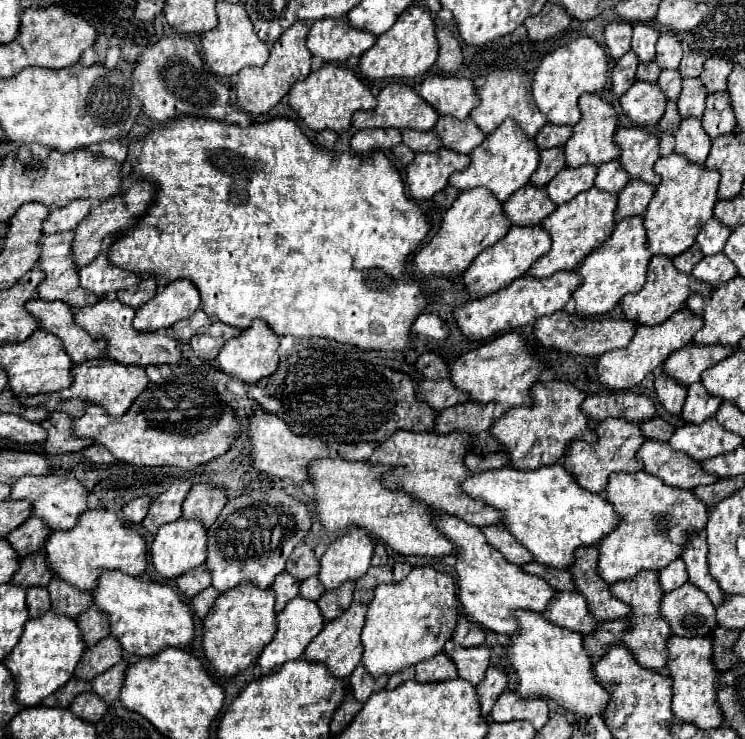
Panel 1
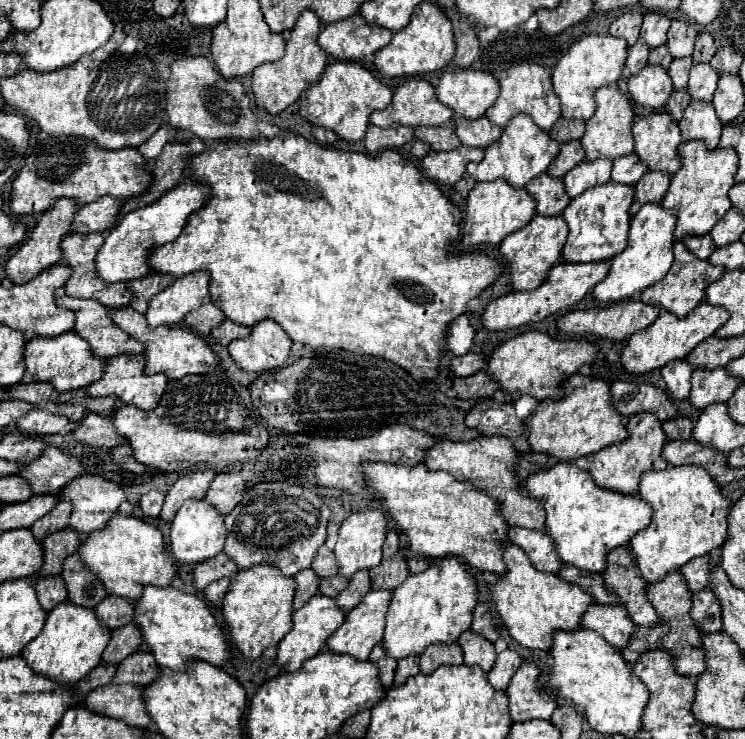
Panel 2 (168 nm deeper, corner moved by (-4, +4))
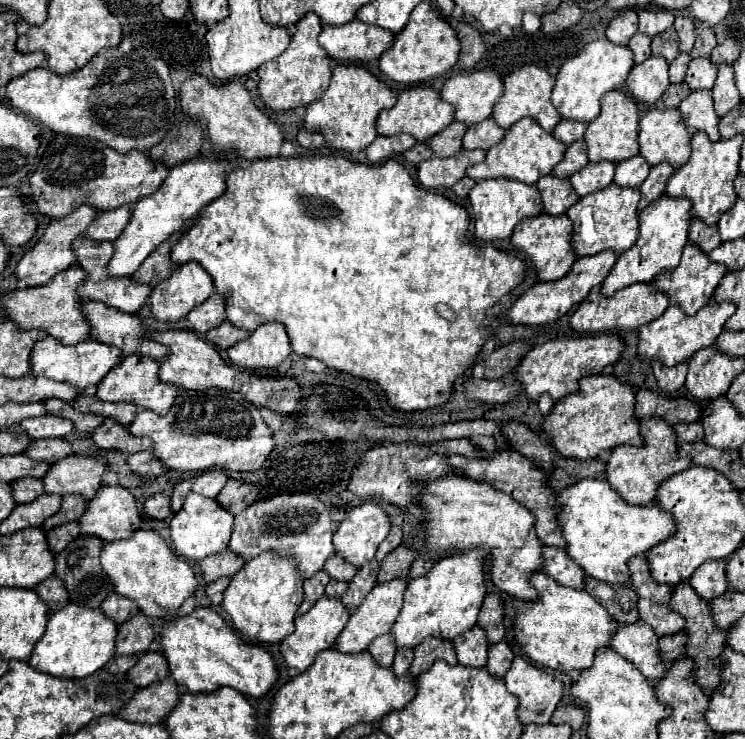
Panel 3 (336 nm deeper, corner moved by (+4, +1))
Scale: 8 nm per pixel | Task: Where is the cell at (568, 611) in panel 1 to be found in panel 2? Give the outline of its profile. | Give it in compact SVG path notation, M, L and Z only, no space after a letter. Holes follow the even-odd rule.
M592 603L582 613L584 627L596 631L600 637L604 637L612 647L624 647L634 633L634 623L624 613L622 605L602 605Z

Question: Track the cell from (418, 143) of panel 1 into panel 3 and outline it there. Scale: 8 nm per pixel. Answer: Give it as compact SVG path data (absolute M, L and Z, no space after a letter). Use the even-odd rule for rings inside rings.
M456 120L448 128L438 132L434 138L430 138L428 144L434 150L434 156L438 156L438 158L454 156L462 148L462 138L464 138L466 130L468 130L468 126Z

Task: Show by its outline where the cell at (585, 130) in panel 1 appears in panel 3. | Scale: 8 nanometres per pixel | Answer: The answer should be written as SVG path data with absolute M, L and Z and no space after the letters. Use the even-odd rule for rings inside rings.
M622 90L608 92L602 98L602 112L600 116L588 124L586 130L586 144L588 144L588 158L590 162L604 162L610 160L614 164L632 158L638 154L638 130L640 130L640 112L636 102Z

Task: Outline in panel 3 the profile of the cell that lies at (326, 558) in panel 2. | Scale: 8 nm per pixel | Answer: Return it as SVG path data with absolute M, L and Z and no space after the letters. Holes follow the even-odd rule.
M336 554L336 556L332 556L332 560L328 560L328 564L324 566L324 570L326 570L332 578L336 578L336 580L346 580L346 582L350 582L358 568L356 568L354 564L350 564L346 558L342 558L342 556Z

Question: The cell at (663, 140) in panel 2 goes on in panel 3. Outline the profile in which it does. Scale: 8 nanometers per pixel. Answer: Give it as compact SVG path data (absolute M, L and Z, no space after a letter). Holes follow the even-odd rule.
M652 108L640 120L640 156L650 166L660 162L684 166L692 154L690 140L692 132L678 108Z

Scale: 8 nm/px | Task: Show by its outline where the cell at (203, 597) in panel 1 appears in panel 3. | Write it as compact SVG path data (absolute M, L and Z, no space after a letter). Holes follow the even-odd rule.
M228 576L218 578L216 582L208 584L206 594L208 594L208 598L210 598L212 604L220 604L220 602L222 602L222 598L224 598L224 590L228 588L228 584L230 584L230 578L228 578Z

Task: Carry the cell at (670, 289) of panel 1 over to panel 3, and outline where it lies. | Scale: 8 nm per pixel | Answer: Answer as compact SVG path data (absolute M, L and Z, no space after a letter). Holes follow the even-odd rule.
M688 242L684 246L680 264L674 270L658 275L656 282L652 282L652 286L656 290L662 290L672 300L672 304L678 304L688 316L692 316L692 314L696 314L700 308L704 308L710 302L718 282L722 280L722 276L726 276L726 272L728 272L726 266L722 266L718 262L712 262L696 244Z

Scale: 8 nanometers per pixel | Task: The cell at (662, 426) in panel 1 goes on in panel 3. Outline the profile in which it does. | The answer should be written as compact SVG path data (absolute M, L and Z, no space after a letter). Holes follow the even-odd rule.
M692 422L692 424L676 424L674 426L678 440L680 442L698 442L704 438L704 430L700 422Z

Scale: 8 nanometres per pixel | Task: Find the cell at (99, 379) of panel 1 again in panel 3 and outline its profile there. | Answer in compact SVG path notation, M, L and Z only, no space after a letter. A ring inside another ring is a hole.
M126 356L116 368L112 368L104 380L98 384L96 396L106 402L130 402L142 408L148 408L156 414L164 414L170 410L178 396L178 388L162 382L158 378L158 362L148 356Z

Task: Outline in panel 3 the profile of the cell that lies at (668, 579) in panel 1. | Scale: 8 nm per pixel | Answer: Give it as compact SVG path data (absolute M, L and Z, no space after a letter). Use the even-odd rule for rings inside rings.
M710 560L708 564L702 564L692 580L692 588L704 598L712 600L716 596L722 596L728 590L728 580L726 580L726 560Z

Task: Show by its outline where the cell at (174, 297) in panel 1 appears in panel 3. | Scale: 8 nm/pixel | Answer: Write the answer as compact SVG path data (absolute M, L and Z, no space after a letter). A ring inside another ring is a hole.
M198 262L176 266L172 276L152 290L152 314L162 322L176 322L188 316L192 308L208 300L214 292L216 288L210 274L206 274Z

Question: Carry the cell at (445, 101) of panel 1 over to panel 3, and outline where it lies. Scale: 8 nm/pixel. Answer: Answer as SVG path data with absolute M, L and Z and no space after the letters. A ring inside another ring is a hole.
M488 70L464 72L450 76L440 94L454 106L456 120L472 126L490 118L494 104L504 94L504 80Z

